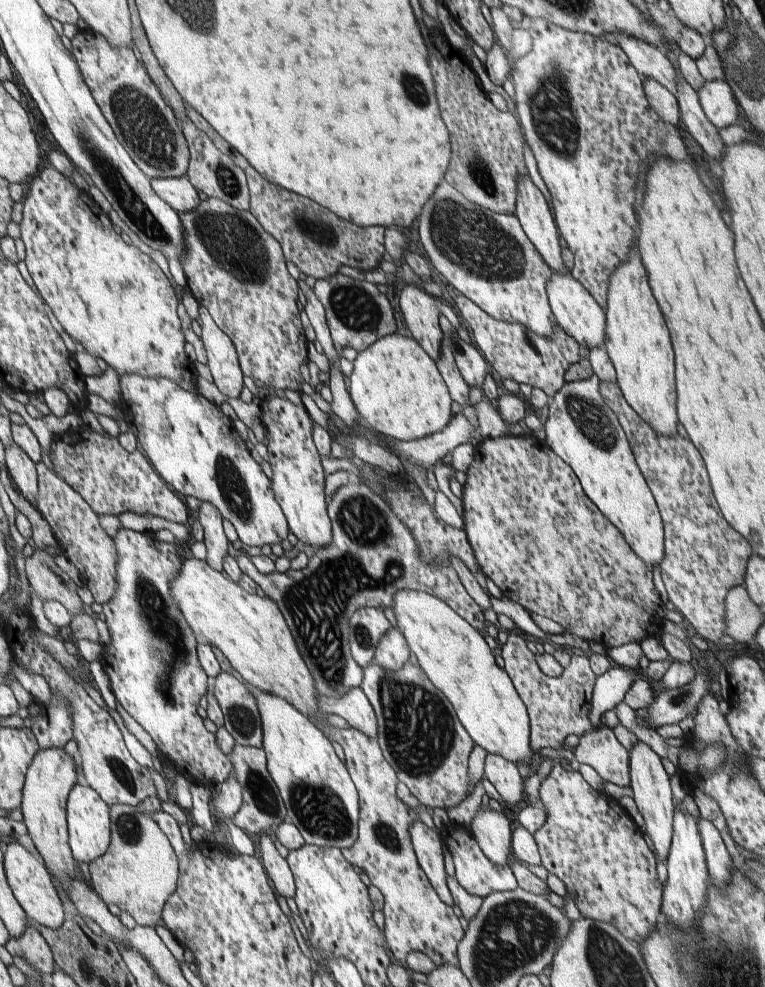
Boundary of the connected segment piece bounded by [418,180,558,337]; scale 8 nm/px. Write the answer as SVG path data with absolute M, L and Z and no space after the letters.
M444 180L422 209L418 217L418 232L432 268L466 298L473 300L496 320L525 325L539 337L554 336L558 324L548 297L549 280L553 278L554 270L537 251L515 214L503 215L482 208Z

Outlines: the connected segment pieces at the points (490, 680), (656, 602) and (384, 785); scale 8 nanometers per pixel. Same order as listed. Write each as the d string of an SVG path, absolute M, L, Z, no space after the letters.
M398 591L392 608L397 628L413 649L418 665L445 693L476 744L518 764L526 772L534 754L528 708L513 679L496 664L480 631L472 628L466 619L462 620L449 604L424 591Z
M534 434L508 435L497 439L484 438L475 446L474 460L466 474L467 479L463 486L462 498L464 507L463 528L469 537L470 544L473 545L473 552L477 556L483 574L501 590L503 596L518 602L529 613L536 612L536 614L551 618L554 622L559 622L560 626L563 626L568 633L588 642L598 642L606 649L624 646L628 643L640 643L646 637L654 638L663 633L667 619L664 608L662 608L660 594L658 594L658 590L654 590L652 567L643 561L633 551L633 548L630 548L628 541L622 536L617 525L605 516L605 513L590 500L589 496L586 496L577 473L545 441L541 441Z
M318 715L310 718L310 720L318 728L321 728L330 740L338 742L342 746L345 752L346 768L349 769L350 776L354 776L354 784L358 784L359 833L353 846L349 849L341 849L341 853L346 857L346 860L350 861L350 864L362 868L370 878L370 882L382 892L385 900L382 910L385 916L383 933L386 935L387 946L390 947L394 958L406 968L408 953L420 951L429 956L437 966L451 964L458 967L460 960L457 948L465 936L465 931L458 921L457 909L449 907L438 897L429 877L426 876L424 869L420 866L410 832L412 824L419 819L417 814L397 797L396 784L399 780L393 764L386 760L379 742L366 736L366 733L352 727L347 729L331 727L324 719L319 719Z

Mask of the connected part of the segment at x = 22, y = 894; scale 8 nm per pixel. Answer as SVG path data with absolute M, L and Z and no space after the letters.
M11 838L9 848L5 852L5 875L13 895L17 897L30 920L56 930L64 924L64 916L68 916L69 912L64 912L64 906L58 898L58 892L54 888L54 882L52 882L52 878L48 874L49 870L46 870L46 867L36 856L32 856L22 846L22 843Z

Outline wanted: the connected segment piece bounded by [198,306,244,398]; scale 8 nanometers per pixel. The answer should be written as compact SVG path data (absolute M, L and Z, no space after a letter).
M205 306L199 308L198 322L202 328L201 339L214 384L228 398L239 398L244 384L233 339L217 324Z

